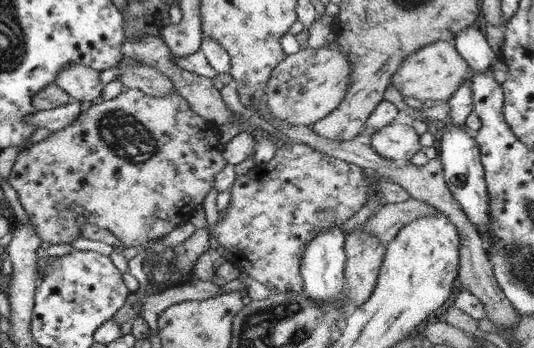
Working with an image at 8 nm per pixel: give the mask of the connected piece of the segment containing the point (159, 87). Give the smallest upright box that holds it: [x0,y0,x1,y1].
[116,63,175,97]

